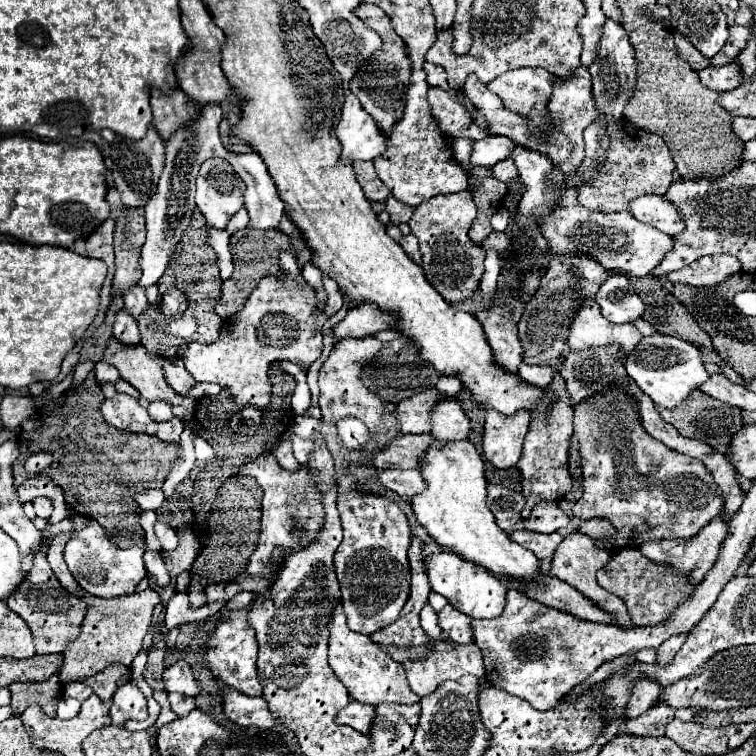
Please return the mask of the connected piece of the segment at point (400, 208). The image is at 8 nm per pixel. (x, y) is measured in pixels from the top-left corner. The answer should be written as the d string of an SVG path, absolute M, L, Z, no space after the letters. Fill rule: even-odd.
M389 195L387 201L385 201L385 209L389 211L389 215L391 215L391 223L393 223L393 225L407 223L407 221L411 219L413 211L415 211L415 209L411 209L411 207L403 205L401 201L395 201L395 197L391 197L391 195Z

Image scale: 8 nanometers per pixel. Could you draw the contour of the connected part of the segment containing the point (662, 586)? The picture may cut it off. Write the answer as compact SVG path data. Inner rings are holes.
M621 549L621 551L617 551L611 557L611 561L607 563L607 567L599 569L597 581L599 581L599 585L603 589L607 589L609 593L615 593L619 599L625 601L633 625L639 625L639 627L657 625L657 623L669 619L673 609L677 605L685 603L691 597L693 589L695 589L695 587L685 583L685 577L675 575L665 565L651 563L637 549Z

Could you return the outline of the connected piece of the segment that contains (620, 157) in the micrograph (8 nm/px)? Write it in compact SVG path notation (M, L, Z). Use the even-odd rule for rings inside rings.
M623 117L615 119L605 127L609 133L609 149L605 157L605 165L595 179L585 179L579 187L579 203L593 211L625 211L631 197L641 197L647 193L663 195L673 181L673 157L665 145L665 141L651 131L631 127Z

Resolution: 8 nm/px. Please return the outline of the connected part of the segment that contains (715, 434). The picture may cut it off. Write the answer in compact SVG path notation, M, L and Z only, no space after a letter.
M699 389L695 393L691 393L691 397L687 397L687 401L683 405L679 405L679 409L659 409L659 405L657 405L657 411L663 417L663 421L671 423L683 437L699 439L699 441L711 445L717 453L727 453L731 437L743 427L743 415L737 407L715 401L713 397L701 393Z

